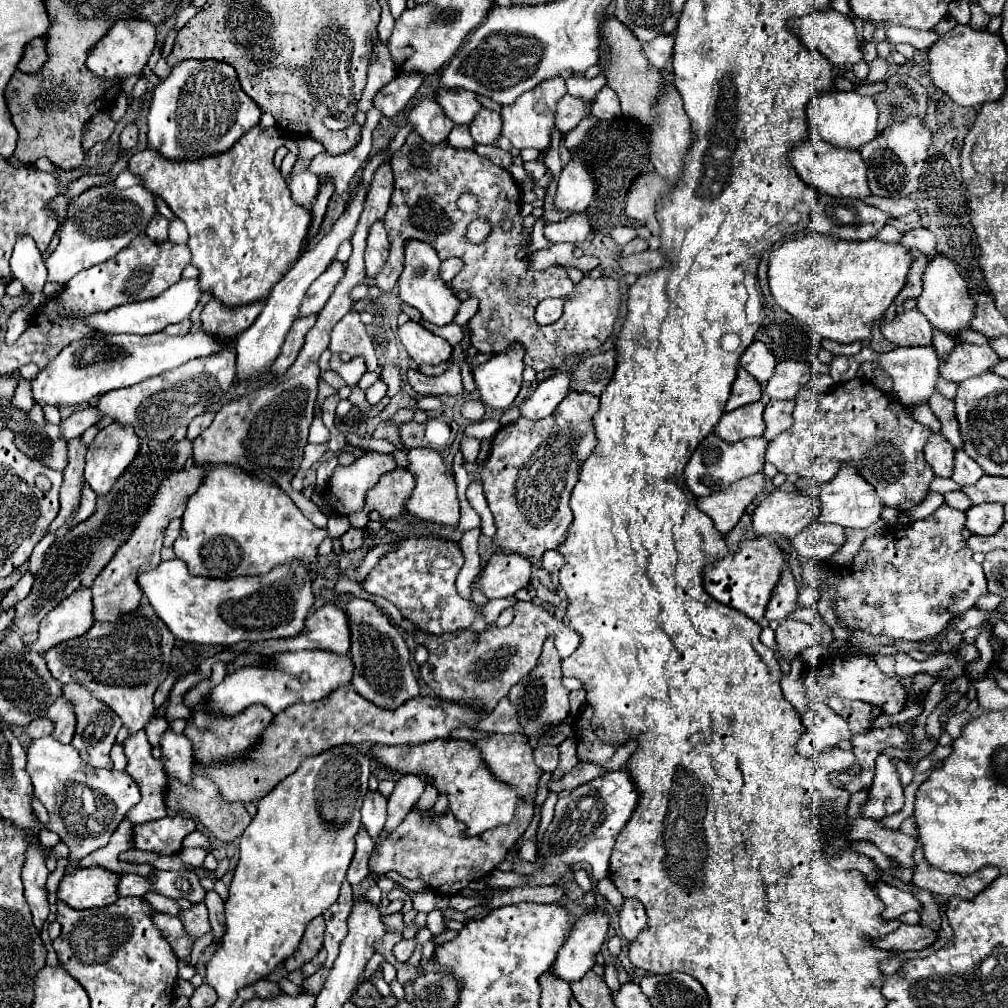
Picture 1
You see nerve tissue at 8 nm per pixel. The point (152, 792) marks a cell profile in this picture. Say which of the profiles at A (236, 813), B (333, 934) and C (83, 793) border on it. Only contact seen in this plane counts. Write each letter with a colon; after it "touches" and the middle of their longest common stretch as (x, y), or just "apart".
A: touches (166, 795)
B: apart
C: touches (139, 791)

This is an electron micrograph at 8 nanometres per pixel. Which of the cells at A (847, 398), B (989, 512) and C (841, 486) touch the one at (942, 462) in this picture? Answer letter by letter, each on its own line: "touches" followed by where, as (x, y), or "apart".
A: touches (924, 456)
B: apart
C: apart

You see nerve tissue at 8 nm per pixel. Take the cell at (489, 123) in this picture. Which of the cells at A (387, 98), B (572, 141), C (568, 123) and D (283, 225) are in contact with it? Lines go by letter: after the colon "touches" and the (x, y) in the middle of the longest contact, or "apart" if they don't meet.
A: apart
B: apart
C: apart
D: apart

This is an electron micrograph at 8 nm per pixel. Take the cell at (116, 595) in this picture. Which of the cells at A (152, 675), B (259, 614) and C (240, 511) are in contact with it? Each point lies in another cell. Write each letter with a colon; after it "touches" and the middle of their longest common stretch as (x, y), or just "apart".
A: touches (118, 618)
B: touches (140, 572)
C: touches (191, 495)

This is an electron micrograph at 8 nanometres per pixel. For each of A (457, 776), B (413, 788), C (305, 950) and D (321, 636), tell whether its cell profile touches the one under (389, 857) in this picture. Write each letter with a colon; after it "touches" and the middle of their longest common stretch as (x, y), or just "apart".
A: touches (487, 829)
B: touches (401, 823)
C: apart
D: apart

